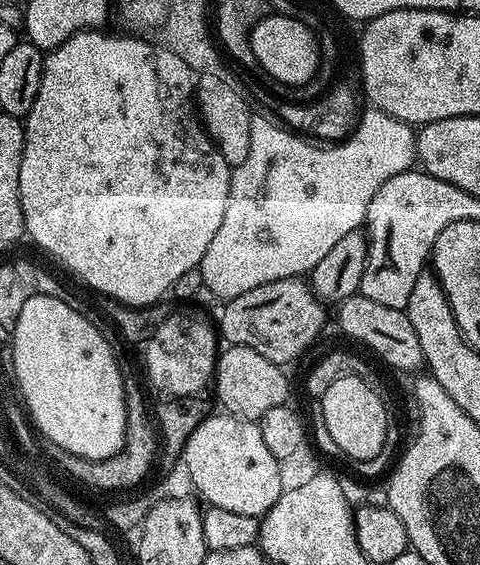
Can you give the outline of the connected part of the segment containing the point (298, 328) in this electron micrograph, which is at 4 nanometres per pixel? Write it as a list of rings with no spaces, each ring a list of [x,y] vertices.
[[[302,276],[252,288],[241,296],[229,299],[223,306],[218,325],[221,337],[225,337],[229,345],[251,347],[265,359],[281,366],[300,357],[326,326],[327,307],[322,299],[314,295],[309,281]]]

